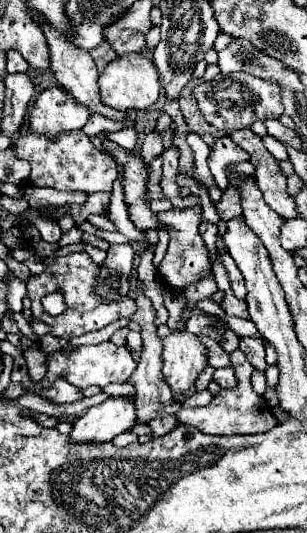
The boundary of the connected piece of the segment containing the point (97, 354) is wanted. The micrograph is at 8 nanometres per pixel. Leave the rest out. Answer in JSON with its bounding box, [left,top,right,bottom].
[38,341,136,389]

